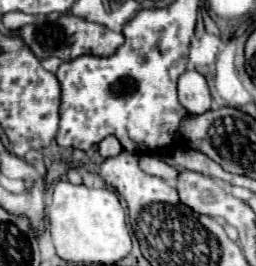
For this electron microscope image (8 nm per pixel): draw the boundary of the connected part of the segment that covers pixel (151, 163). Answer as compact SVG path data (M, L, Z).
M140 156L140 168L146 172L146 174L152 174L152 176L158 176L162 180L176 180L180 176L180 168L174 168L170 164L166 164L164 160L156 158L156 156Z

